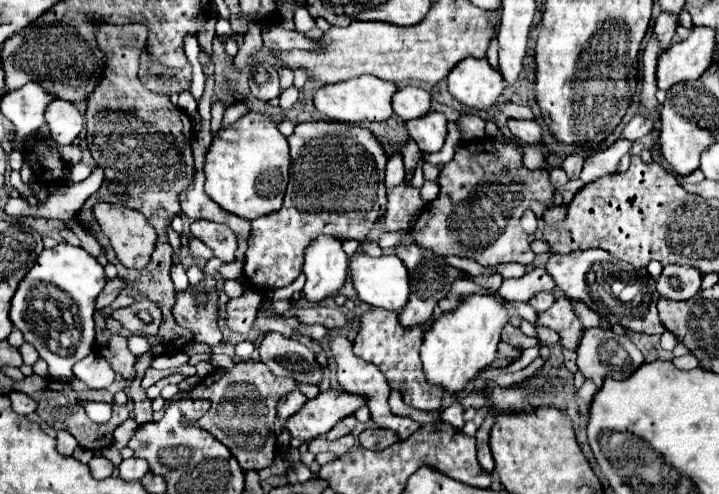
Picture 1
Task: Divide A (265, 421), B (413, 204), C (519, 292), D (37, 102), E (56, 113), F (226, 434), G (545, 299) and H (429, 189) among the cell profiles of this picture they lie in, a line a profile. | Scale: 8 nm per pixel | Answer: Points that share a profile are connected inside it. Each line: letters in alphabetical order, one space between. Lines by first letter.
A F
B
C
D
E
G
H

